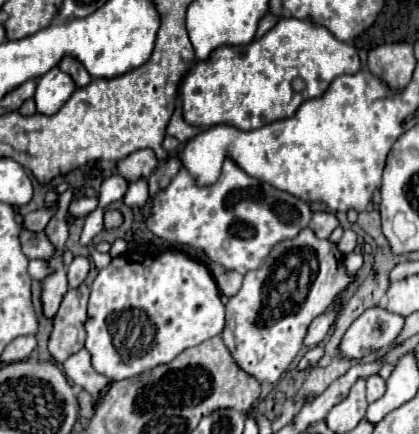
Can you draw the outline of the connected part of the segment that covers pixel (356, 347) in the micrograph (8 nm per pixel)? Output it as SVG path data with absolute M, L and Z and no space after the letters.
M371 307L351 323L339 349L345 359L363 359L377 349L389 347L399 335L401 327L401 315L381 307Z

